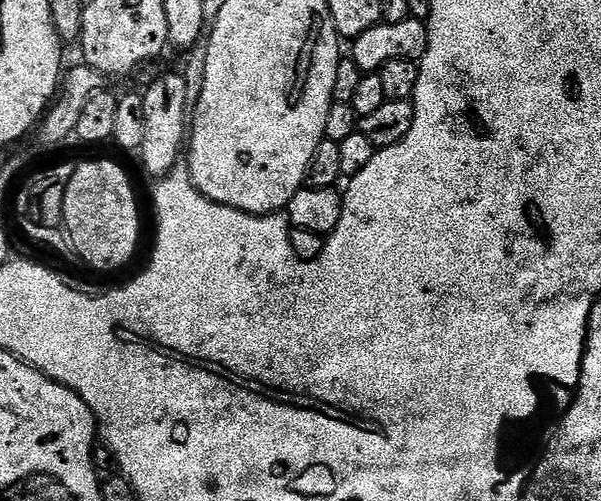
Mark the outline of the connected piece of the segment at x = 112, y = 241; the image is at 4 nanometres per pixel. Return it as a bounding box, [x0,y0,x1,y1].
[64,159,140,271]

